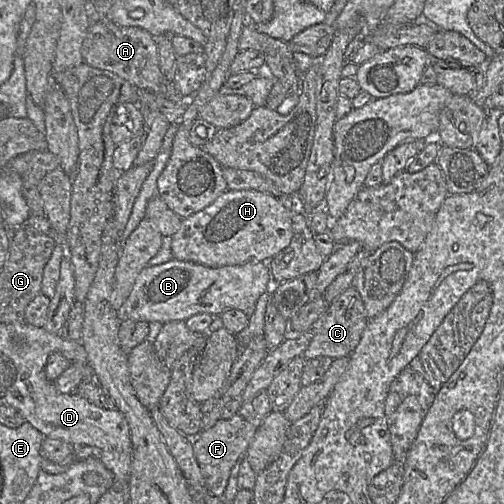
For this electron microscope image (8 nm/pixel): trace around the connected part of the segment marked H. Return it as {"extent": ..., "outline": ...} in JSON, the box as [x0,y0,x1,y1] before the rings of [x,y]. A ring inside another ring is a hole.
{"extent":[171,190,292,267],"outline":[[[226,190],[204,209],[183,218],[179,230],[172,236],[171,250],[173,258],[182,261],[190,261],[208,267],[221,267],[241,265],[249,261],[268,262],[280,251],[285,249],[292,239],[292,213],[274,196],[256,190]]]}

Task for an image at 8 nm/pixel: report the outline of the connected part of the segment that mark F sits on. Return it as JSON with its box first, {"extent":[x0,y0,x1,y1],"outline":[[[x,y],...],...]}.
{"extent":[193,391,272,498],"outline":[[[267,391],[259,392],[250,401],[241,404],[237,413],[228,420],[219,419],[216,424],[193,439],[194,455],[200,467],[206,489],[223,498],[231,470],[246,451],[265,417],[272,412]]]}

